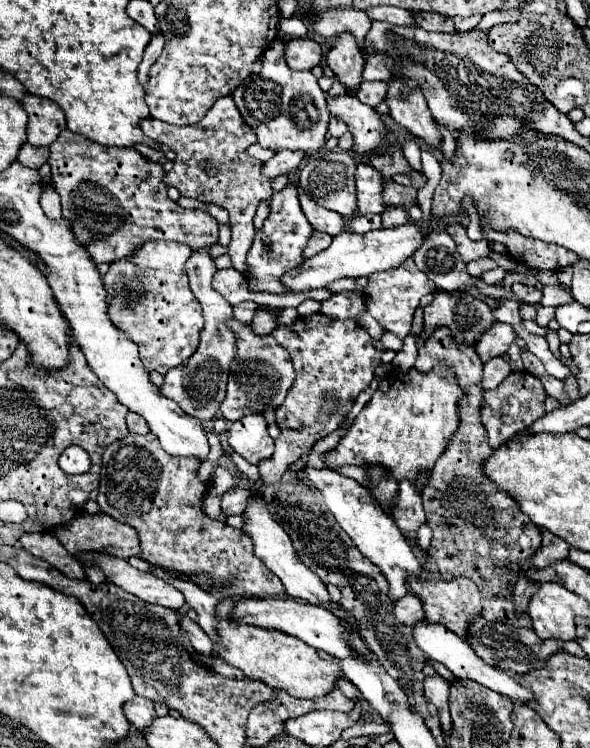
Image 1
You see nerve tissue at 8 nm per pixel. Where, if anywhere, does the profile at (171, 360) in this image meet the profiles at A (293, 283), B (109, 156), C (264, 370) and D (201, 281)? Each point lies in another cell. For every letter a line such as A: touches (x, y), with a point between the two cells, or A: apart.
A: apart
B: touches (155, 240)
C: apart
D: touches (202, 314)

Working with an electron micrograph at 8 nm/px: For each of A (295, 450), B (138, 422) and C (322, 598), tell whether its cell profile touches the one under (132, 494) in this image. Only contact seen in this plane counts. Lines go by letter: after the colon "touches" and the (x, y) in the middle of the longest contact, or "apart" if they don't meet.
A: apart
B: touches (139, 434)
C: touches (263, 562)

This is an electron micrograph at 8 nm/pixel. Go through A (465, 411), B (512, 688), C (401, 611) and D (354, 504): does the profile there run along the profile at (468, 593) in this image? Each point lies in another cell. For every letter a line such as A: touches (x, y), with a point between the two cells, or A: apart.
A: touches (455, 578)
B: touches (447, 629)
C: touches (422, 603)
D: touches (408, 577)

